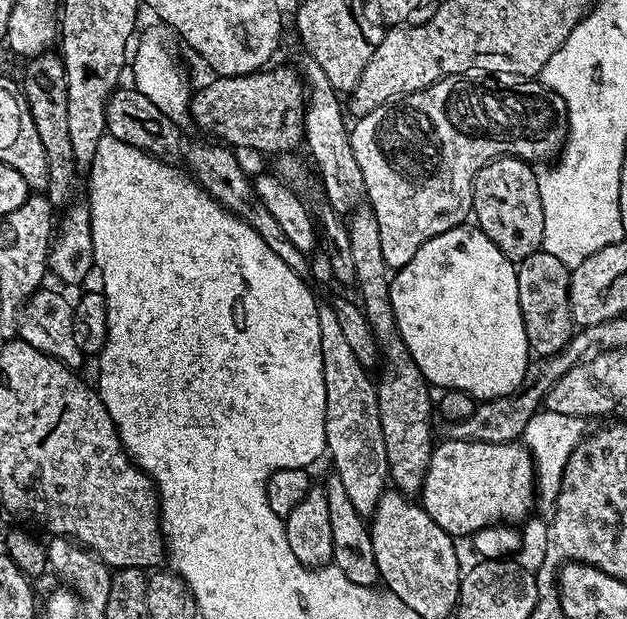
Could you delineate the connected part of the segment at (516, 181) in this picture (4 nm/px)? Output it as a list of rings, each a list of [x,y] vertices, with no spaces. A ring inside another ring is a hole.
[[[493,158],[479,169],[475,183],[471,186],[471,209],[479,229],[501,248],[505,257],[518,264],[542,247],[545,236],[545,212],[541,208],[541,192],[536,171],[531,171],[532,163],[522,158]]]

